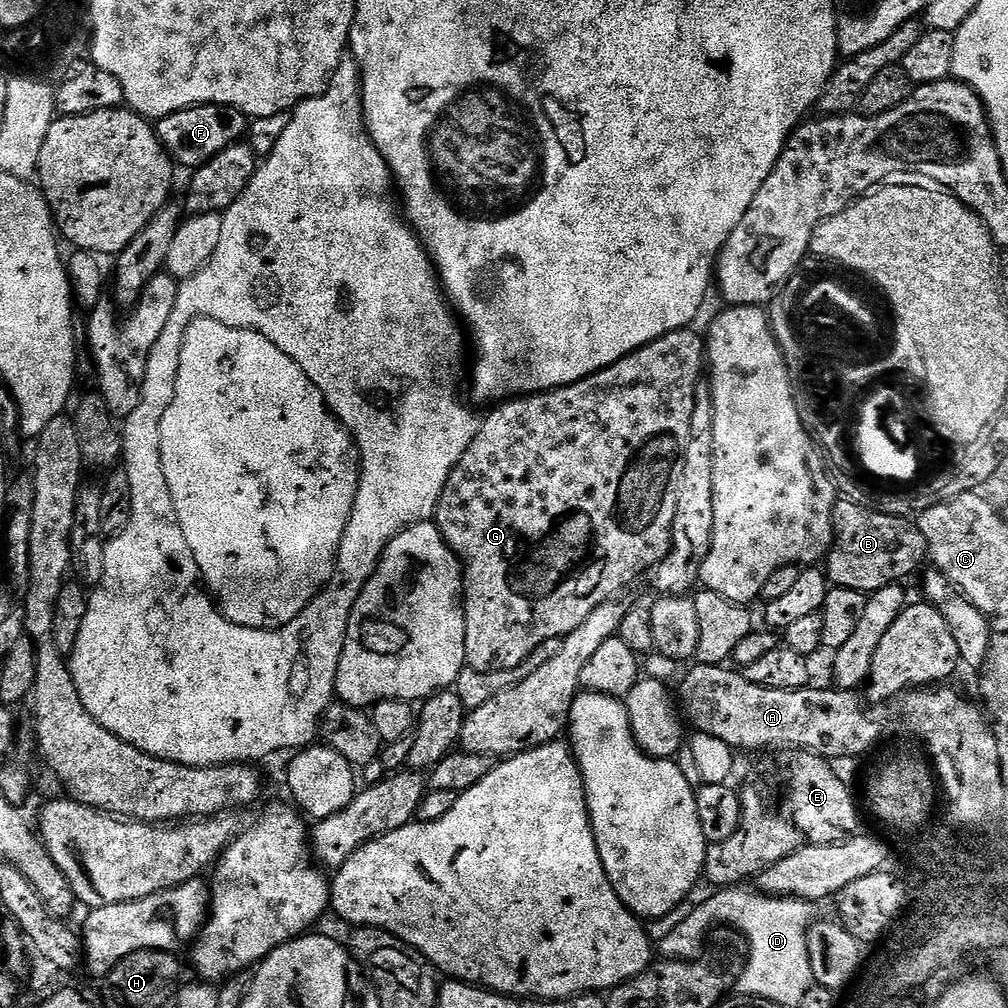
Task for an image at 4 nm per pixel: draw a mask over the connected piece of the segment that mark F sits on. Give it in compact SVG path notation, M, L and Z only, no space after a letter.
M197 104L195 108L183 108L180 112L155 121L156 137L168 149L168 155L177 165L187 170L202 167L210 158L222 154L226 146L241 143L245 139L244 131L250 124L249 117L236 108L224 104Z

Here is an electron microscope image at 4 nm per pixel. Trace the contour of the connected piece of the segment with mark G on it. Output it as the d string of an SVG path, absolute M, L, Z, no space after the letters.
M691 327L678 328L673 332L667 332L664 336L652 340L648 344L631 352L629 356L624 356L618 362L614 362L609 368L600 368L594 374L590 374L586 378L582 378L573 384L567 384L561 388L551 388L549 392L533 392L531 394L520 394L515 398L505 399L503 402L497 403L496 408L487 417L483 417L478 434L474 438L474 442L470 442L470 446L466 450L466 454L462 454L462 458L454 466L454 470L450 474L450 478L446 482L446 486L440 495L440 501L436 507L436 515L434 523L444 536L444 541L448 543L449 548L460 557L460 562L464 570L464 621L466 622L466 654L464 655L467 667L477 668L483 672L507 672L509 670L519 669L519 664L527 658L531 652L536 652L543 646L547 640L553 642L559 641L561 638L568 636L573 630L579 628L582 622L586 620L597 608L599 604L605 604L607 600L619 597L619 592L623 588L628 588L644 571L655 569L656 565L663 560L664 555L670 550L672 545L672 527L674 526L674 506L678 502L678 482L680 481L680 467L684 461L686 454L686 442L690 438L690 418L694 414L694 402L696 401L696 388L702 383L702 376L706 368L706 340L703 335L700 336L696 332L692 332Z

